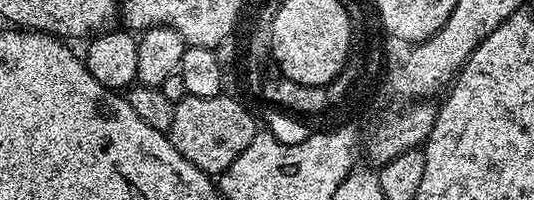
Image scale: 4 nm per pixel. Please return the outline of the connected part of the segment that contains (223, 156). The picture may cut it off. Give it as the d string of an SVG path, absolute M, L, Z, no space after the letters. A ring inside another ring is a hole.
M222 93L217 96L188 94L175 103L173 124L169 131L173 148L177 148L189 164L201 168L201 172L212 176L224 174L229 164L233 164L233 160L249 148L257 133L254 116L239 101L238 97L227 97Z

